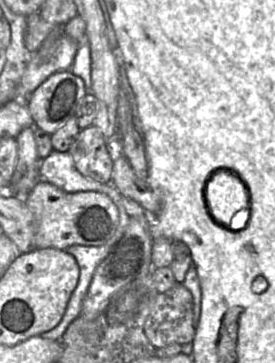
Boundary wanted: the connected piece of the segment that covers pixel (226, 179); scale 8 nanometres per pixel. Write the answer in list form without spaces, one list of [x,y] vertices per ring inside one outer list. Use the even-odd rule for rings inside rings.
[[[217,172],[208,180],[206,199],[215,220],[231,225],[233,217],[243,218],[248,214],[248,189],[236,174]]]

